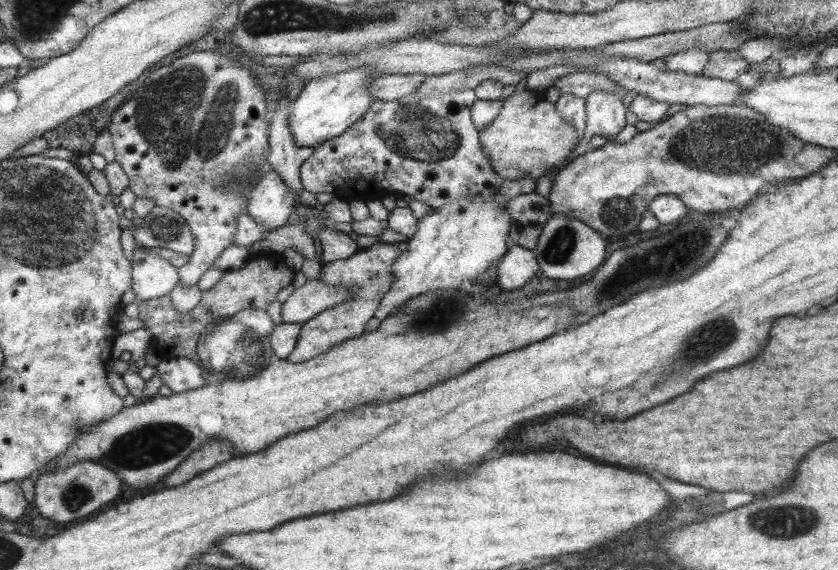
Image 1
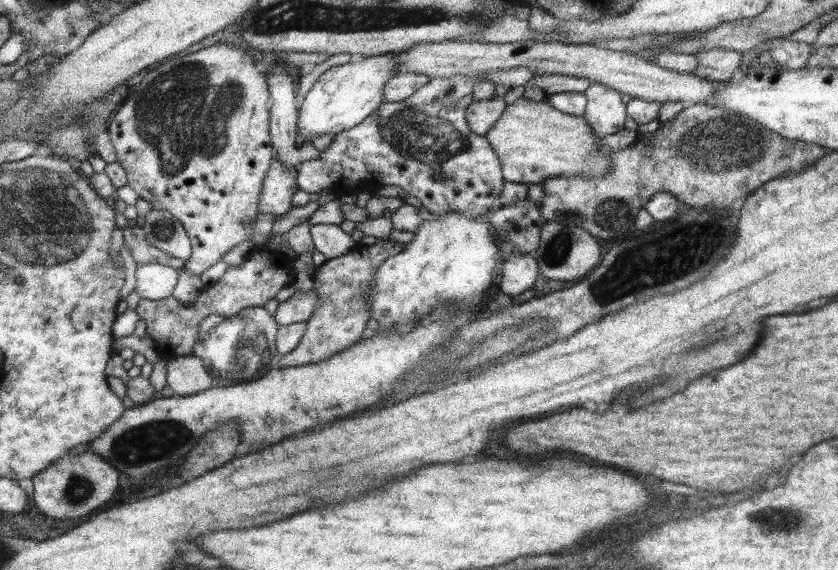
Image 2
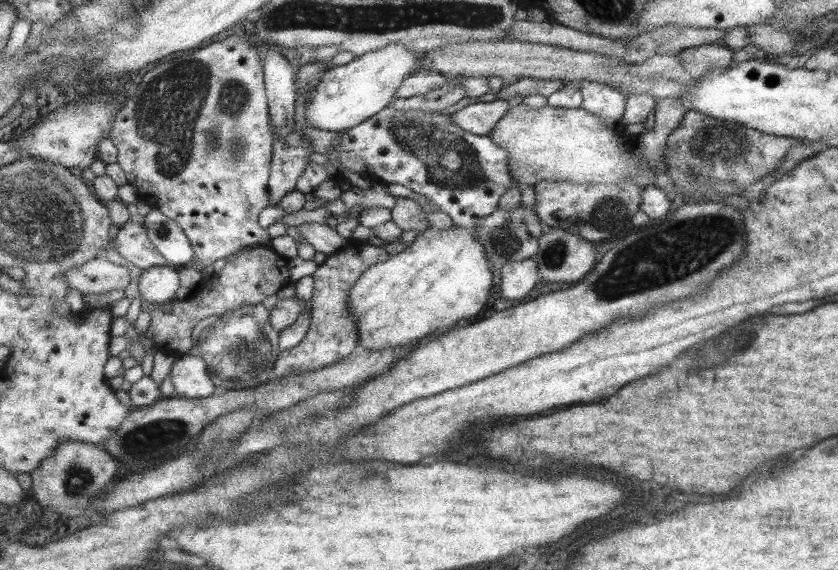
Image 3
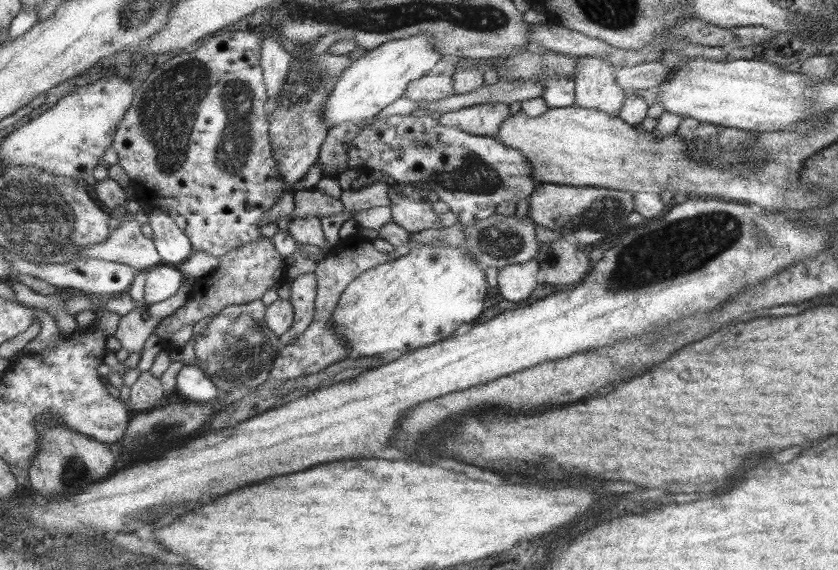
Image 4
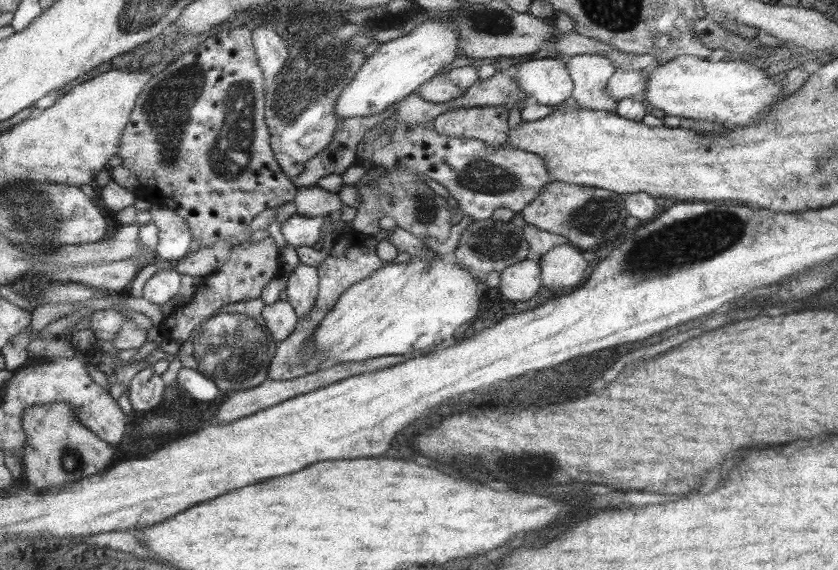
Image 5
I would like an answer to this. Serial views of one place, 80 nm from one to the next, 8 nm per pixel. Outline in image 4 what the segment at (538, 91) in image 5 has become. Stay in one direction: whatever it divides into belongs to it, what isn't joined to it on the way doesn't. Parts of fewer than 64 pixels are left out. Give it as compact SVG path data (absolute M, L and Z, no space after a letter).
M543 75L533 81L542 86L540 97L548 108L563 108L574 104L573 78L561 75Z

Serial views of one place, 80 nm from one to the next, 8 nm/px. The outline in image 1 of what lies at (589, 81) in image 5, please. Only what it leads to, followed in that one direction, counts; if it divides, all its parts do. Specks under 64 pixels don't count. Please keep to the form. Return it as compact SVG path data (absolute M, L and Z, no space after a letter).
M590 92L585 98L586 119L583 135L571 154L565 158L562 168L575 157L589 150L592 136L613 138L625 126L626 100L617 93Z

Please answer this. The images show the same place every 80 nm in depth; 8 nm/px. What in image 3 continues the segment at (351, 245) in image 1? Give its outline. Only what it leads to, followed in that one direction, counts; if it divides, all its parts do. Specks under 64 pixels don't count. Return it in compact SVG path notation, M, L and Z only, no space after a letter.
M308 222L305 224L298 224L296 231L306 240L314 250L322 252L326 257L336 253L342 246L345 246L347 238L340 237L335 232L323 223Z

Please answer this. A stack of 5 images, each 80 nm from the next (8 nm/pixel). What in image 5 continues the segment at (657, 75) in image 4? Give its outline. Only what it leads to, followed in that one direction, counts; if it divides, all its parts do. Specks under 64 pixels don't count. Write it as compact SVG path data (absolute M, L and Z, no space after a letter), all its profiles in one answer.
M652 64L635 71L615 68L612 76L608 78L607 85L604 86L604 92L617 101L625 97L639 97L646 83L646 73L651 72L651 69Z

